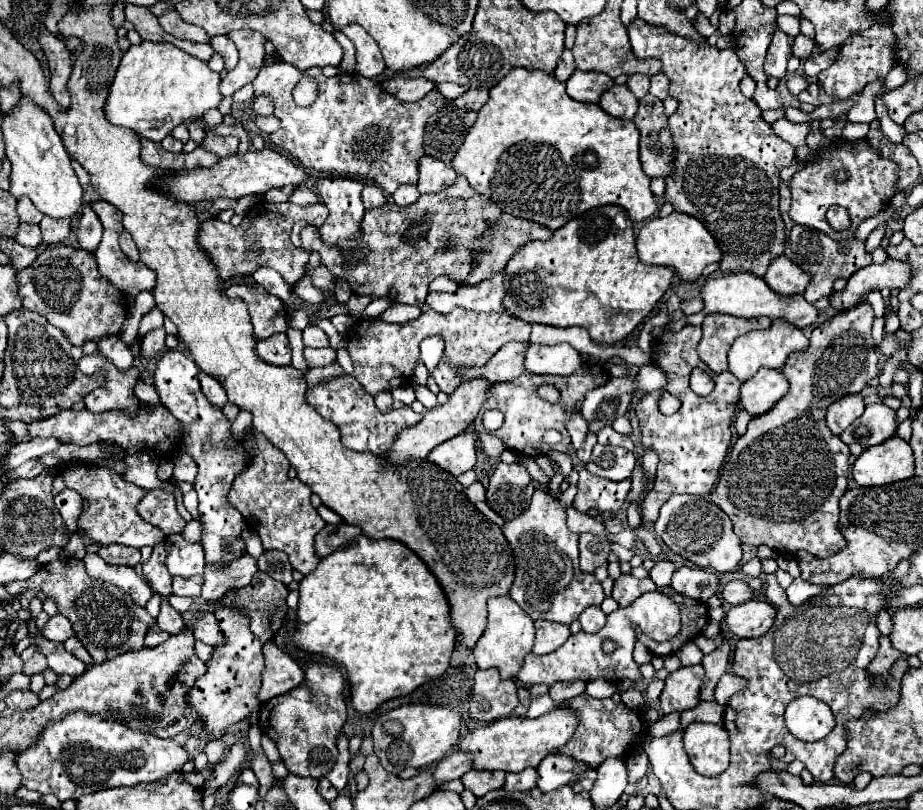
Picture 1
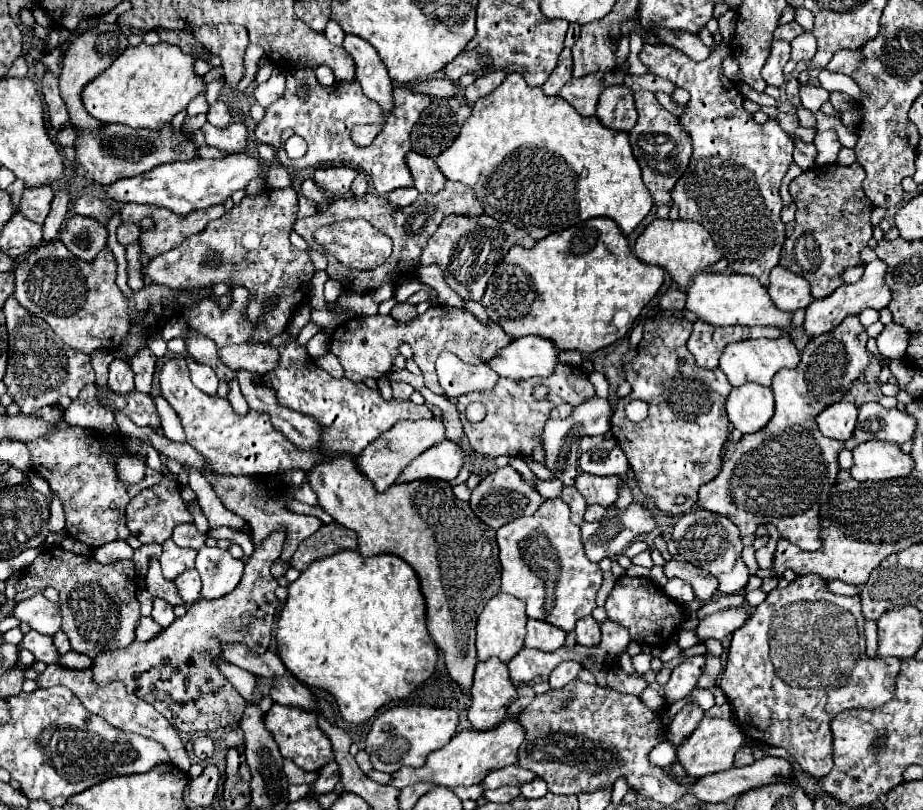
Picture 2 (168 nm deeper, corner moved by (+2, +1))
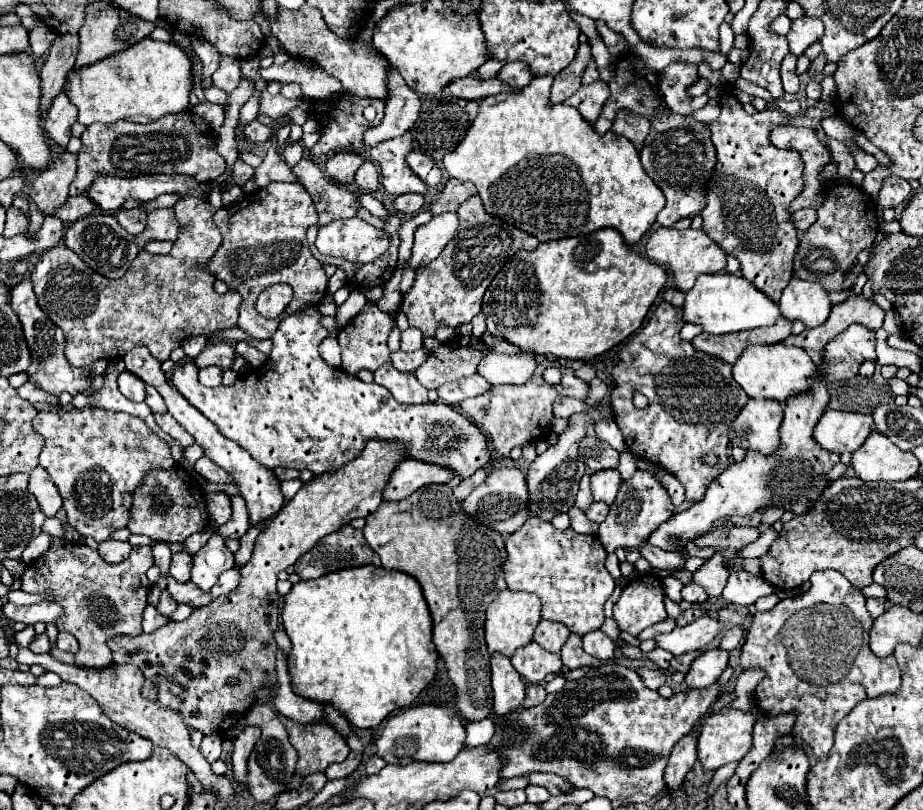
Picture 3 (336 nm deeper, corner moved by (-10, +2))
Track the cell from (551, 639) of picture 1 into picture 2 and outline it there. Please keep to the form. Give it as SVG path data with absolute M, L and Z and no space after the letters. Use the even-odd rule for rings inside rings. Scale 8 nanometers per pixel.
M529 619L527 621L527 637L525 637L525 647L541 649L541 651L555 651L565 645L565 631L557 629L551 623Z

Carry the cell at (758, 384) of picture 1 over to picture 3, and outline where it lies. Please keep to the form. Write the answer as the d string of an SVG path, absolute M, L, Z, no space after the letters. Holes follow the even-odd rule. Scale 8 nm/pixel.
M749 398L745 408L731 424L729 442L745 452L755 450L759 454L773 454L779 446L779 428L783 422L783 406L775 400Z

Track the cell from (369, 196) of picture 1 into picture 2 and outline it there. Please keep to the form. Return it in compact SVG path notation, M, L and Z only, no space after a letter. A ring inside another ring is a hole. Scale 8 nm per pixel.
M359 173L357 179L355 179L355 183L351 185L351 191L353 191L355 197L363 197L363 195L367 195L367 189L369 189L367 175L365 175L365 173Z

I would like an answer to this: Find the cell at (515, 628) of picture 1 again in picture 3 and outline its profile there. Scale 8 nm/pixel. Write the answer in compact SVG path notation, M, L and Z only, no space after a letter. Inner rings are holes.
M501 590L499 596L485 610L485 642L489 654L503 652L505 656L513 656L517 648L527 646L533 640L533 632L541 620L541 602L531 592L513 592Z

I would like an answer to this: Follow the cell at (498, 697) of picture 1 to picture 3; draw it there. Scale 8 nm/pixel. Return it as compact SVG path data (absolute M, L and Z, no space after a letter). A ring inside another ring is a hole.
M499 652L491 654L491 672L493 672L495 714L505 716L521 706L525 698L525 682L513 668L511 660Z

